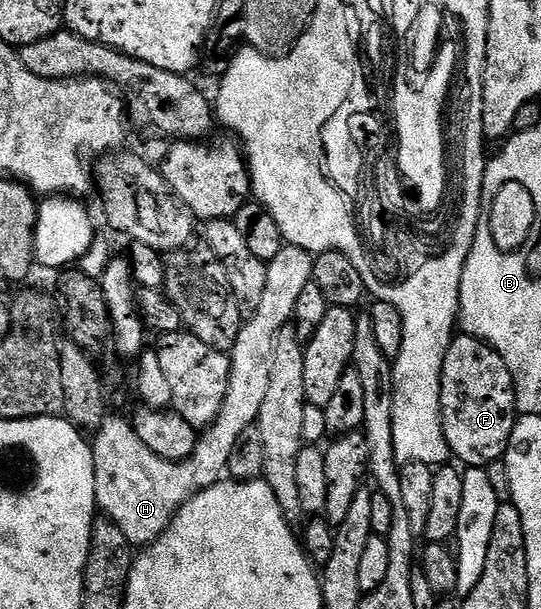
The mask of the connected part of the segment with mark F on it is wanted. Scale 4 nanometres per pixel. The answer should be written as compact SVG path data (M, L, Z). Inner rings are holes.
M459 333L455 336L450 341L442 365L440 408L446 443L451 455L459 458L457 461L463 467L484 468L505 459L518 401L514 395L512 372L508 372L508 364L504 364L500 352L471 334Z

